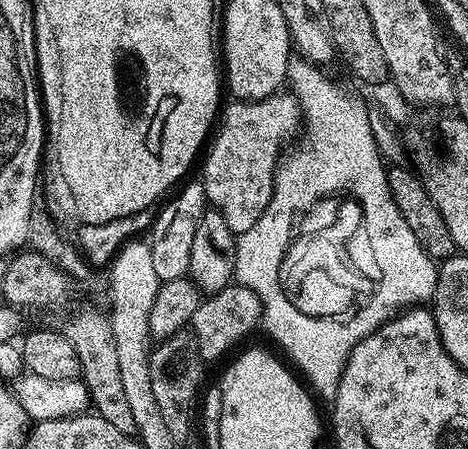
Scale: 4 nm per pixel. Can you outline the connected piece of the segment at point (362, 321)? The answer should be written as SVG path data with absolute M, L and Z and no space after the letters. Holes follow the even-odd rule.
M290 59L287 84L301 107L305 141L290 156L288 153L278 167L273 186L275 200L271 200L271 208L267 208L259 218L261 230L265 230L263 226L279 226L279 244L275 255L266 259L263 250L265 236L257 234L259 228L240 233L237 236L233 274L236 283L259 294L261 324L269 331L270 338L293 359L292 367L304 377L308 387L318 397L332 398L337 394L347 358L360 340L367 338L367 334L392 320L402 310L424 305L434 299L438 265L425 253L423 246L419 246L419 238L411 234L411 229L407 227L407 222L403 222L399 208L391 198L387 186L387 164L372 137L367 104L344 92L331 77L321 72L324 71L318 65L310 64L307 60ZM333 188L353 188L353 192L365 200L369 236L373 236L373 248L381 252L381 272L385 272L377 300L373 300L369 309L353 320L350 327L334 323L327 317L299 314L299 310L289 303L287 294L283 294L283 286L279 286L281 263L291 242L297 215L312 204L316 205L323 194L333 192Z

